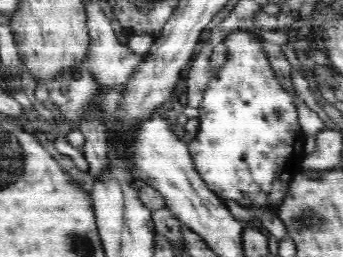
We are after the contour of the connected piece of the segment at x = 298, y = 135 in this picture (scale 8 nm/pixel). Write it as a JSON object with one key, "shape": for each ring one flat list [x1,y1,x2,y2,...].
{"shape":[[234,30,226,36,226,64,216,69,206,86,199,105,199,128,196,140,190,144,190,154,200,177,218,198,235,200,241,206,280,206,288,196,290,182,299,177,303,160,307,155,304,141,307,134,302,132,298,122,294,96,282,90,275,72,269,65,259,40,247,30]]}

